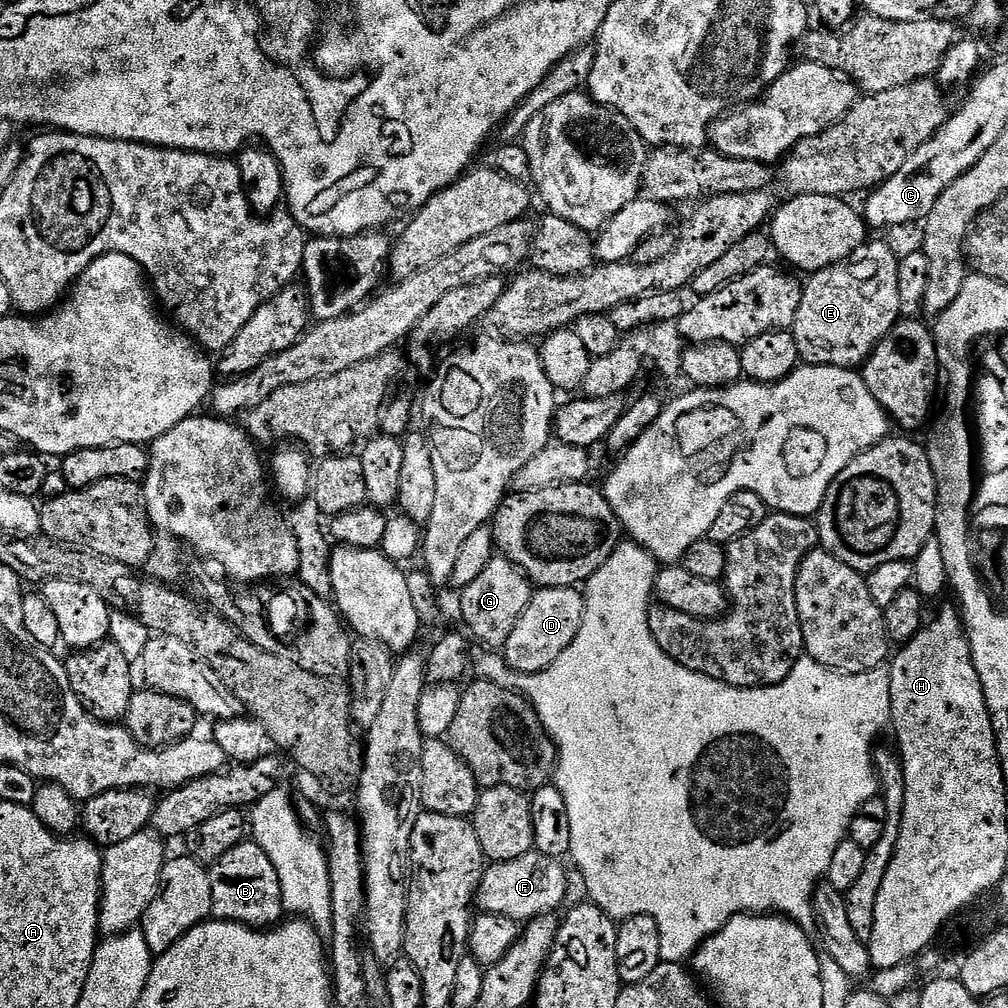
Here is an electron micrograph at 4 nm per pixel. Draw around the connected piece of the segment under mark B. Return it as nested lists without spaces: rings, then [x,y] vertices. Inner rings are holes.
[[[242,842],[230,854],[222,857],[217,864],[208,868],[210,878],[210,898],[212,899],[212,916],[218,920],[227,920],[230,924],[242,924],[249,930],[268,930],[279,925],[285,919],[279,879],[264,852],[253,842]]]

